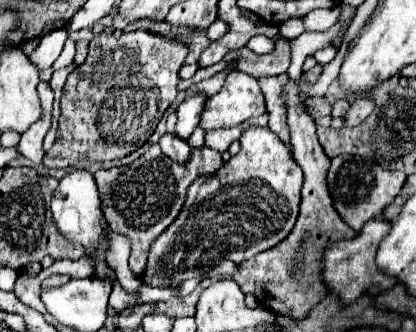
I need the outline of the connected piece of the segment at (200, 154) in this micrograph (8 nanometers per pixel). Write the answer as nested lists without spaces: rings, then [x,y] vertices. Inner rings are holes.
[[[155,143],[151,149],[141,155],[137,161],[125,167],[99,169],[93,177],[101,195],[101,209],[105,213],[105,221],[115,225],[115,231],[131,231],[131,271],[143,273],[151,243],[177,219],[185,199],[189,185],[201,175],[215,175],[223,165],[221,153],[209,147],[193,151],[187,165],[173,163],[165,159],[161,147]]]

